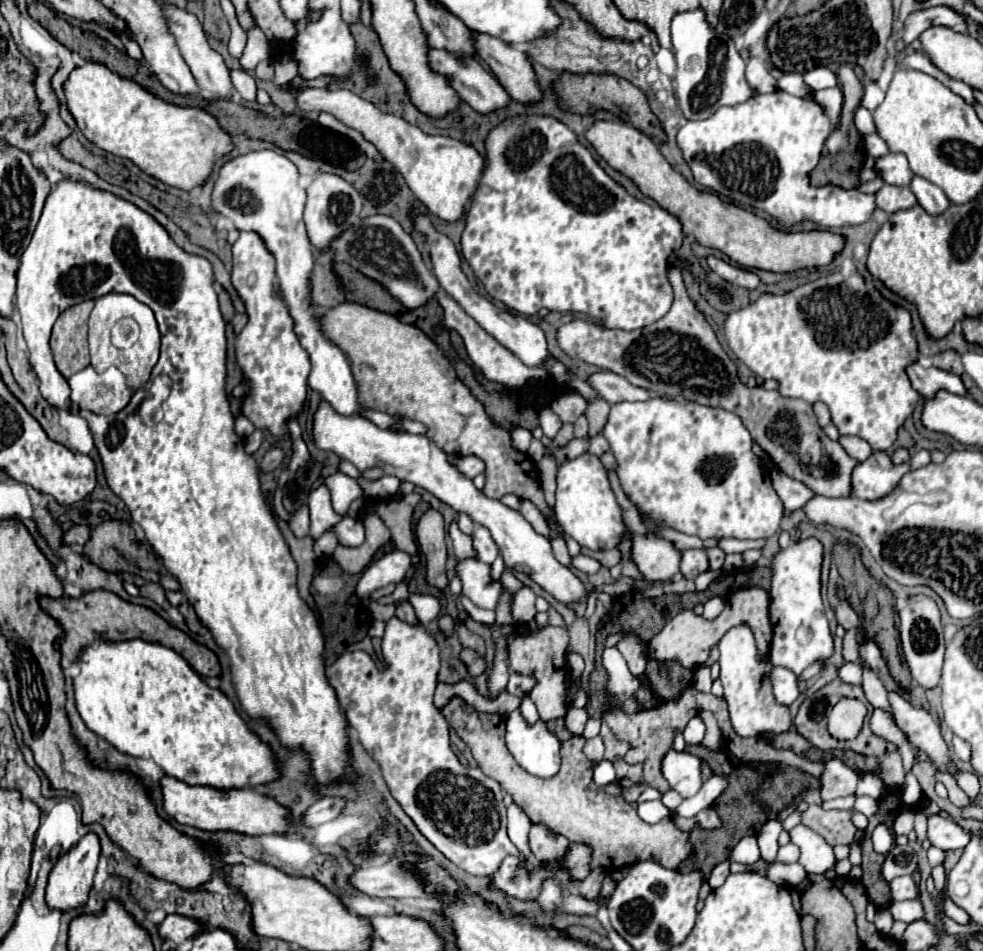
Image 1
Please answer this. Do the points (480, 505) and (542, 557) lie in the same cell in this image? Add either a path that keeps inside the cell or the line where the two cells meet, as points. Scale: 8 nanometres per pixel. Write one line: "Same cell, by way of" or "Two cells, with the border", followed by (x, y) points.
Same cell, by way of (501, 517)

